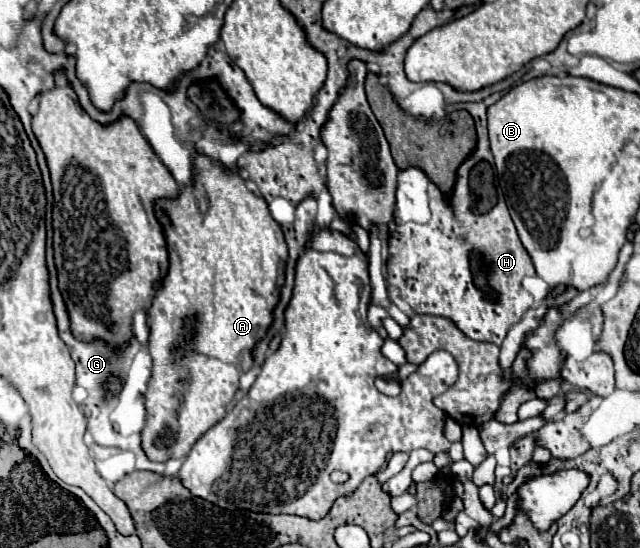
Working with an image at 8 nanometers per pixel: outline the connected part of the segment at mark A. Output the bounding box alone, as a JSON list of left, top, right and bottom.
[142,151,288,461]

